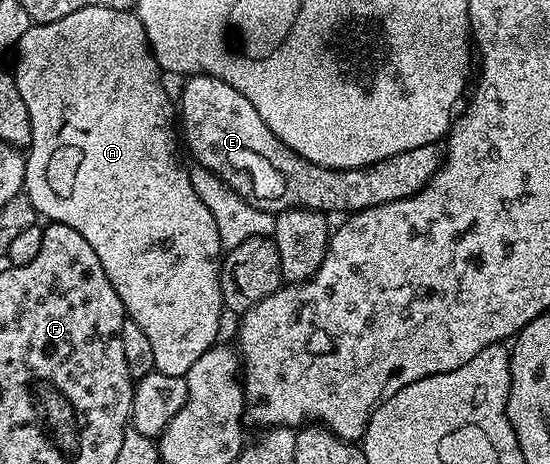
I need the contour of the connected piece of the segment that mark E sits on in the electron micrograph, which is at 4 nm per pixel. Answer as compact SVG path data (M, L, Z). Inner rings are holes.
M195 73L187 80L190 81L182 84L180 97L180 132L181 135L182 132L186 135L186 144L190 147L191 154L198 156L197 163L201 167L219 176L236 194L240 194L252 206L265 212L277 214L289 208L311 208L327 214L353 214L365 208L380 206L384 202L396 202L400 198L416 194L425 184L430 183L430 179L436 175L442 164L443 149L437 143L432 143L404 150L400 154L392 154L392 158L384 158L363 168L316 166L300 158L300 154L296 154L288 146L284 146L284 142L280 142L280 138L276 138L272 130L268 130L264 118L256 114L256 106L252 106L252 102L248 102L248 98L240 94L240 90L228 86L228 82L206 73Z

